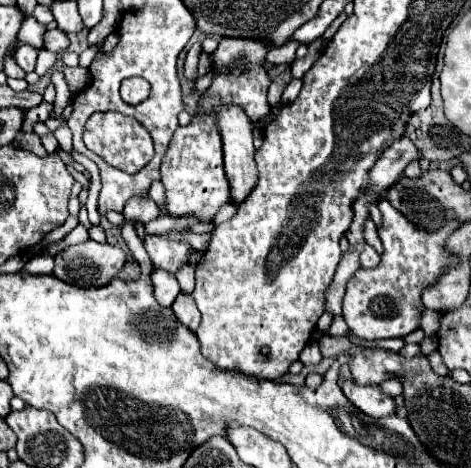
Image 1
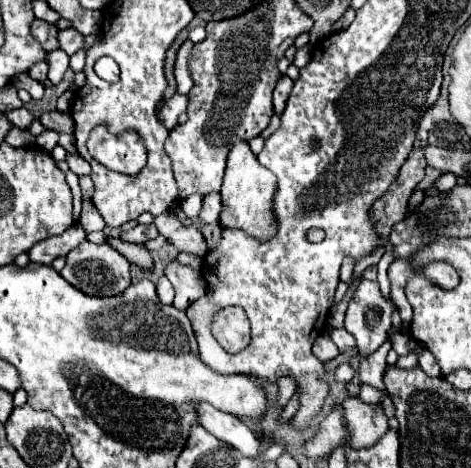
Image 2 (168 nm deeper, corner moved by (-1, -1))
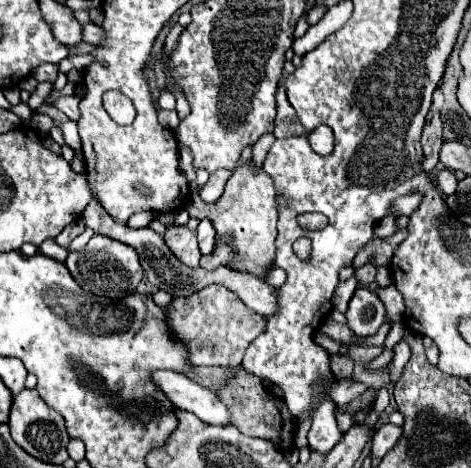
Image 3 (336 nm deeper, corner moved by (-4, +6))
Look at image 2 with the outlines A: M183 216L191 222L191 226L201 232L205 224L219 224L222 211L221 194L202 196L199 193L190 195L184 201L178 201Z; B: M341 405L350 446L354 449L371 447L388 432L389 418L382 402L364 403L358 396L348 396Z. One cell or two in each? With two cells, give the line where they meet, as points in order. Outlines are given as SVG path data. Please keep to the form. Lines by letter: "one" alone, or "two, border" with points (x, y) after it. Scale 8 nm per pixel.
A: two, border (203, 196), (198, 217), (204, 224)
B: one

